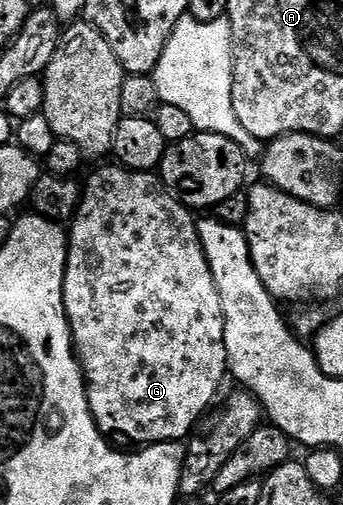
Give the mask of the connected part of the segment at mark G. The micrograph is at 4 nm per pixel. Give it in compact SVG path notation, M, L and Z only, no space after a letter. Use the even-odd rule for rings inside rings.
M123 166L111 167L98 169L88 181L86 179L83 181L80 205L68 232L68 261L64 271L64 309L68 315L68 324L72 327L74 351L81 368L84 369L88 405L101 432L105 434L113 432L116 436L125 436L126 439L133 440L136 443L133 445L136 446L180 442L201 423L200 415L211 406L224 376L226 380L228 355L224 341L222 298L218 294L214 274L202 250L197 217L192 217L195 215L189 208L164 187L163 180L156 172L131 172Z

